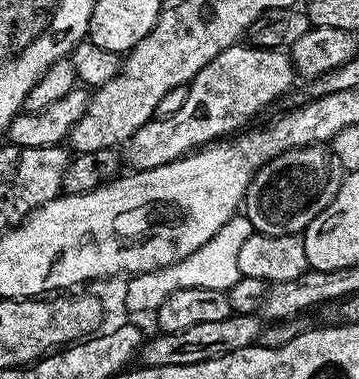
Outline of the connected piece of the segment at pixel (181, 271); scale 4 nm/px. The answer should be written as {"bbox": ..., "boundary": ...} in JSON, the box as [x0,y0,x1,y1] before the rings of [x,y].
{"bbox":[122,212,255,314],"boundary":[[[239,212],[234,215],[208,244],[196,248],[184,260],[180,260],[171,266],[165,266],[159,270],[149,270],[143,274],[136,274],[125,279],[126,291],[122,294],[122,302],[134,314],[146,314],[156,312],[172,292],[180,292],[180,288],[216,288],[228,291],[236,280],[242,278],[240,272],[240,248],[248,236],[255,234],[254,225],[246,219],[245,213]]]}

